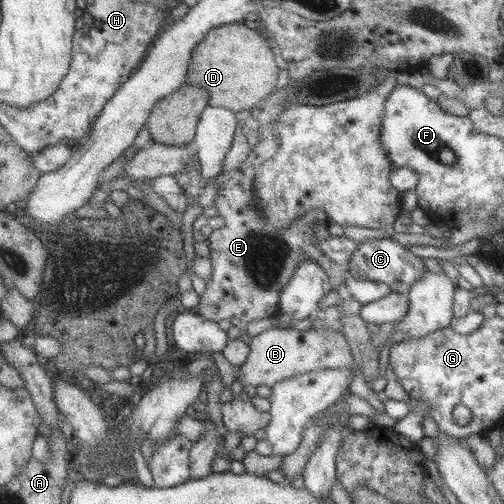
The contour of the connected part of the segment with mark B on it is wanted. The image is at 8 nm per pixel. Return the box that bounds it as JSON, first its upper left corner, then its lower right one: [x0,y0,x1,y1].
[235,326,354,387]

